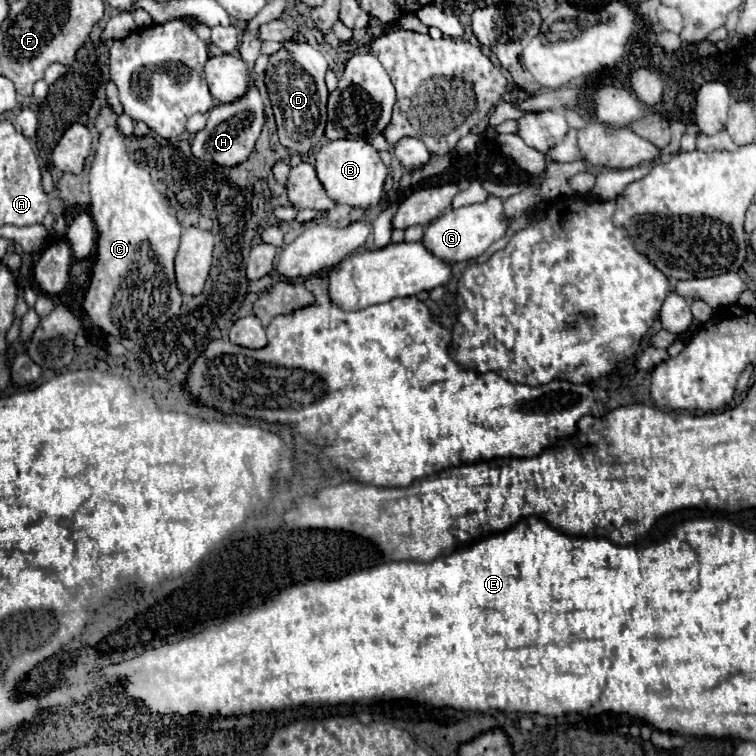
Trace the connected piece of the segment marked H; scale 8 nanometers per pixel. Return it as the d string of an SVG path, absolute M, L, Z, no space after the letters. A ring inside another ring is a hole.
M252 85L248 97L242 97L232 105L216 105L214 109L208 111L208 125L196 133L192 141L192 153L202 161L212 161L218 165L238 165L240 161L246 161L248 155L252 153L254 143L262 131L262 125L264 125L262 99L258 95L258 89Z

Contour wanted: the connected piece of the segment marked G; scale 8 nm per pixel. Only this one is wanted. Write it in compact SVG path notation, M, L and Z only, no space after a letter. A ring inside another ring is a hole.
M490 197L486 203L450 209L448 213L440 215L436 221L432 221L424 229L422 245L438 259L454 265L460 261L464 263L464 261L480 257L490 247L490 243L494 243L506 233L506 229L508 229L508 223L502 217L502 199Z

